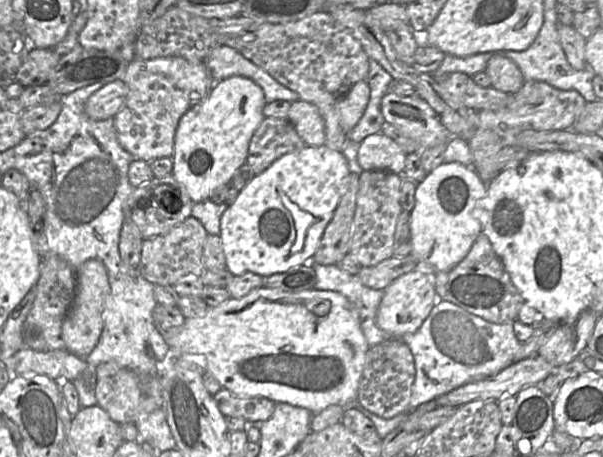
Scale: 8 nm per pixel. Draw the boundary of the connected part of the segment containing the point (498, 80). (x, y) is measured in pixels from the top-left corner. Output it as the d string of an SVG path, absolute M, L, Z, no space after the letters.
M499 53L491 56L484 71L490 78L491 87L509 94L518 92L525 81L515 62Z

